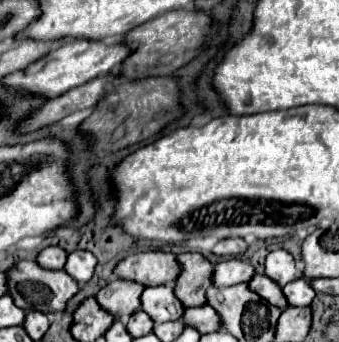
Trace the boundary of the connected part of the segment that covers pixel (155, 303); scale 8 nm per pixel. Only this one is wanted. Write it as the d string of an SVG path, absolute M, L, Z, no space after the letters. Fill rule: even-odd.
M173 285L167 287L149 287L141 295L141 307L147 311L147 315L155 323L165 323L165 321L175 321L183 317L185 307L181 301L175 299Z

